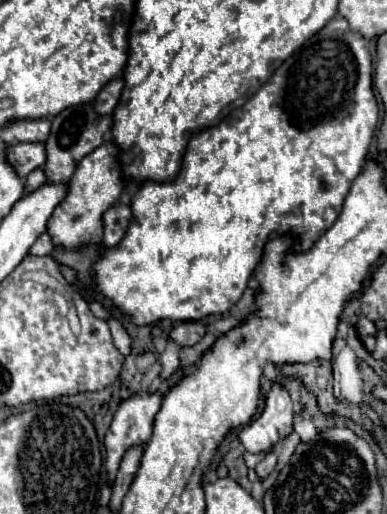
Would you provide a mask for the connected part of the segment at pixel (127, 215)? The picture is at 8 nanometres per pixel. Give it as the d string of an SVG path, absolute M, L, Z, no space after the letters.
M126 204L112 206L112 208L108 208L108 210L104 212L104 216L102 216L102 222L104 222L102 242L104 242L108 248L116 246L116 244L122 240L126 228L128 228L128 224L130 224L130 218L132 218L132 210L130 210L130 206L126 206Z

